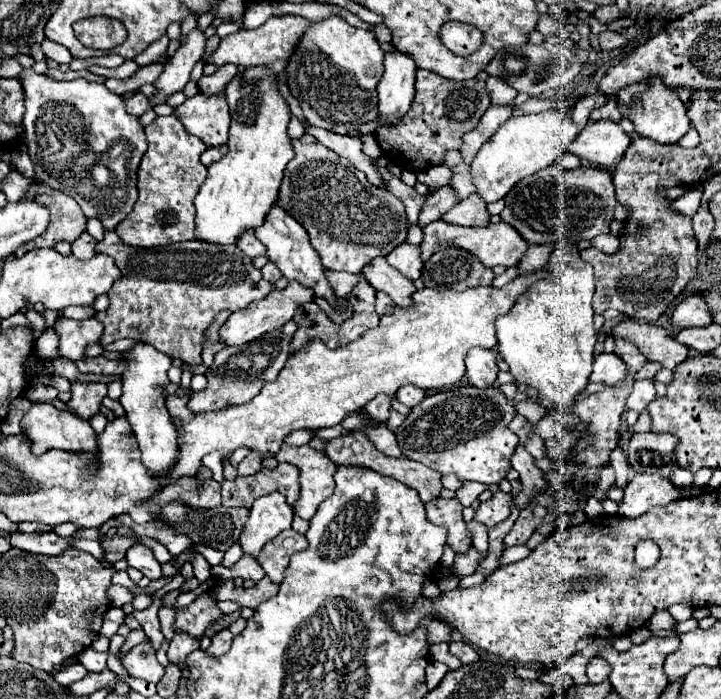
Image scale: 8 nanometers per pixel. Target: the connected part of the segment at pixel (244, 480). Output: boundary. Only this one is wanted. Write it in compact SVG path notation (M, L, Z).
M277 464L275 468L261 468L251 476L237 476L235 480L223 480L223 506L251 508L259 496L279 492L287 498L289 506L295 506L299 498L299 468L291 464Z

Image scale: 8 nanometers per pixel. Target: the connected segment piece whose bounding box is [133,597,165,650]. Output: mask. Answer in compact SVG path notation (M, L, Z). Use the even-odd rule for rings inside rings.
M162 597L154 599L151 608L145 610L145 612L137 612L137 610L133 612L133 616L137 618L137 622L141 624L141 628L145 630L145 634L147 634L149 642L155 646L155 650L159 650L161 644L163 644L163 640L165 640L165 636L161 632L161 626L159 626L159 618L157 618L157 612L162 607L161 599Z

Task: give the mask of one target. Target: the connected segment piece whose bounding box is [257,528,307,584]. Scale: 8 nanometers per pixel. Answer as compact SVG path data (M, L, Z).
M289 528L281 532L277 538L273 538L271 542L267 542L263 552L257 556L257 562L263 566L265 574L279 584L283 580L283 572L289 566L291 556L305 548L307 548L305 536Z

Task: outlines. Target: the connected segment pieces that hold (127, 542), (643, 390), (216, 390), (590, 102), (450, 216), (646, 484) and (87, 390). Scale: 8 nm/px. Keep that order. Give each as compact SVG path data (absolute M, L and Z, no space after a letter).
M115 534L111 540L101 538L101 546L105 550L105 558L111 564L117 562L117 560L123 560L125 554L127 554L127 550L129 550L129 546L133 546L135 542L137 542L135 538L127 538L127 536L119 536L119 534Z
M653 380L635 382L635 384L633 384L633 392L631 392L631 396L627 398L627 408L641 414L641 412L649 406L649 402L651 402L653 398L655 398Z
M281 330L269 332L249 344L243 346L225 346L221 352L215 354L211 368L207 370L207 388L201 392L193 392L189 396L187 408L193 414L203 414L211 410L223 410L227 406L239 406L249 402L253 396L259 394L263 382L273 382L279 370L285 366L289 358L289 340L281 334Z
M601 92L587 94L581 100L577 100L577 104L575 104L573 112L571 112L571 118L579 124L579 128L583 128L587 124L587 120L589 120L589 114L593 110L597 110L599 106L603 106L607 100L609 100L609 96L607 94L601 94Z
M471 194L469 198L453 206L449 212L445 212L441 220L455 226L487 226L489 214L485 210L485 202L477 194Z
M637 474L627 486L623 500L617 502L617 514L621 518L639 518L655 506L665 506L677 500L677 488L663 476L657 474Z
M73 382L71 392L73 392L73 396L67 402L67 408L73 414L85 416L85 420L89 420L91 416L95 416L99 412L101 400L107 396L107 384L103 384L103 382L95 382L95 384Z

